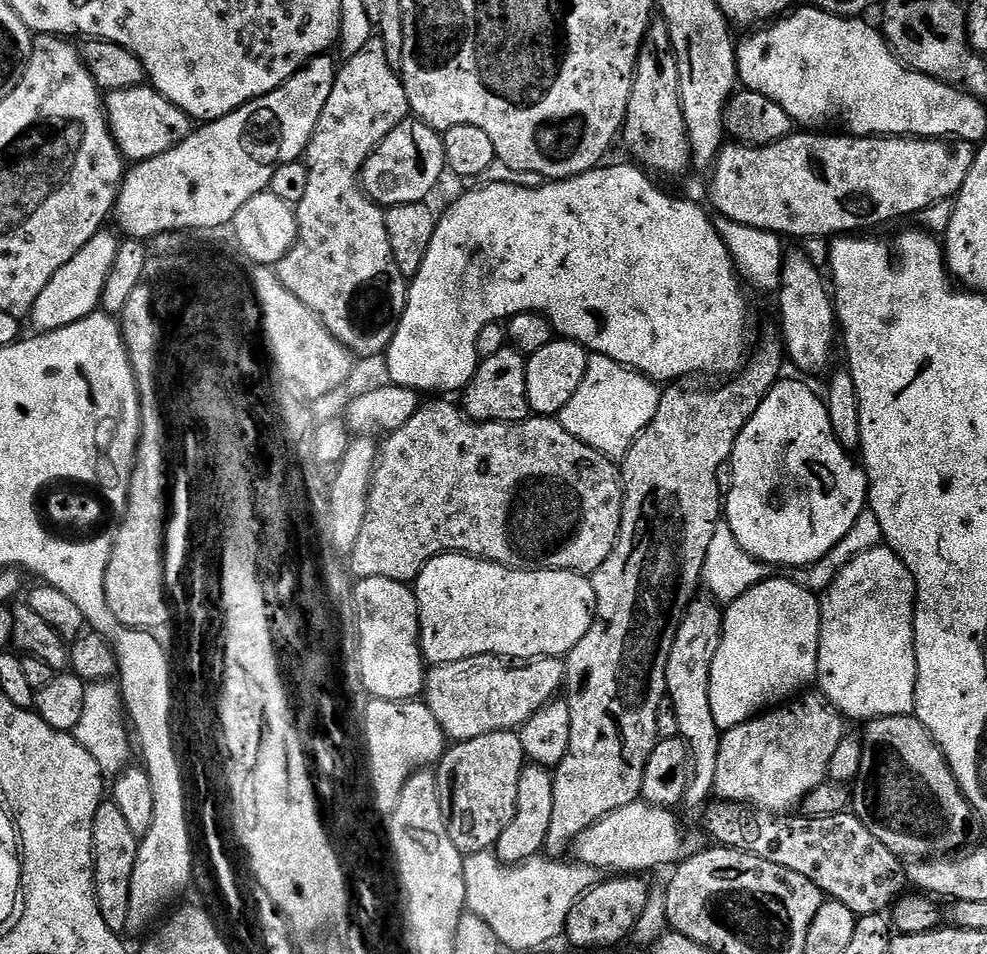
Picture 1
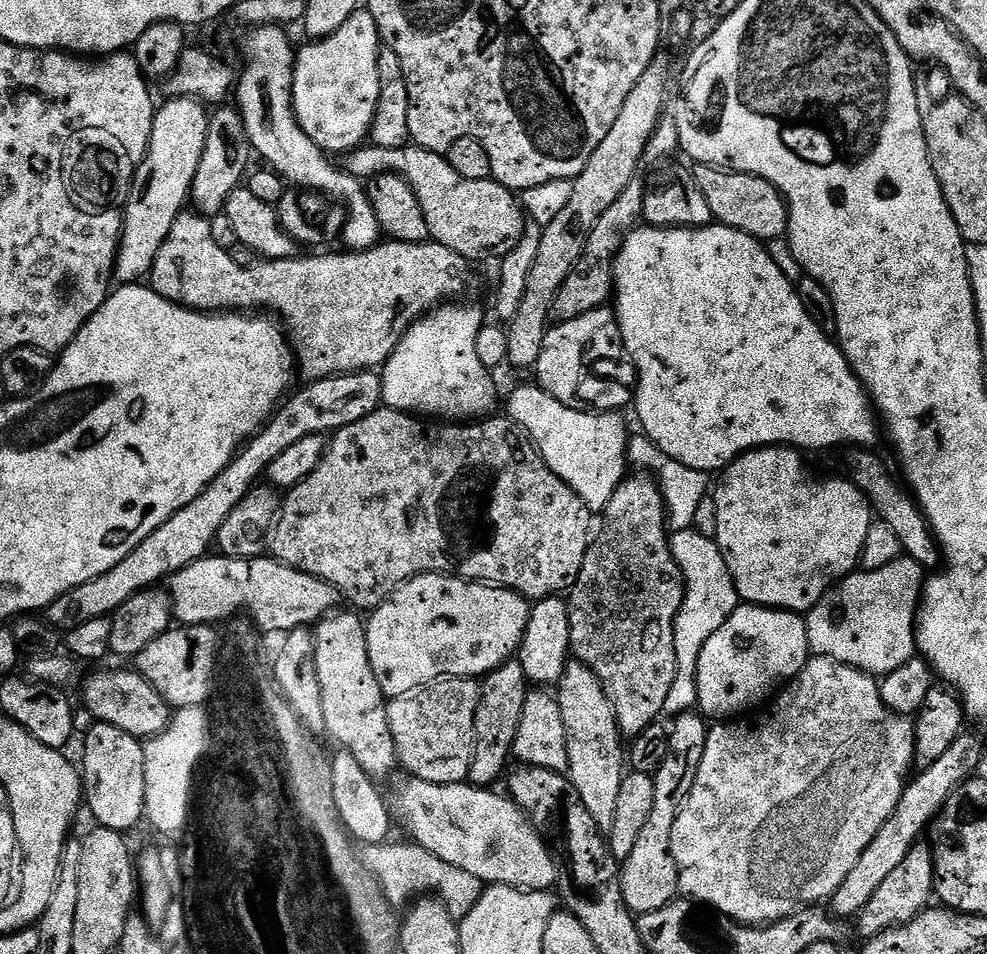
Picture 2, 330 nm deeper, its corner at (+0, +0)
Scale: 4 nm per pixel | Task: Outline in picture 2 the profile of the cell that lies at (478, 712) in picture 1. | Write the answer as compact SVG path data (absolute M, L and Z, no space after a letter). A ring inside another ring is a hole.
M441 678L433 684L410 690L410 694L391 697L388 725L394 738L396 759L409 777L435 784L462 784L468 780L472 755L476 749L476 711L480 701L480 684L472 678Z

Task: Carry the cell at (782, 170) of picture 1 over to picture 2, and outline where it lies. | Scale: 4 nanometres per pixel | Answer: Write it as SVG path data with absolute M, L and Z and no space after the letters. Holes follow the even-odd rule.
M696 164L691 173L698 190L702 190L702 198L706 198L706 206L710 206L715 223L742 230L761 242L779 240L787 233L788 205L770 182L749 172L730 172L713 168L711 164Z

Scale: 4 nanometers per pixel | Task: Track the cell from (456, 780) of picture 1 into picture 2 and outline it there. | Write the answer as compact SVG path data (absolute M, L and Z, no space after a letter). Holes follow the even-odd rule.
M516 658L483 677L476 711L476 749L472 755L472 765L468 775L471 783L477 786L492 786L500 775L500 779L505 775L509 767L508 760L510 761L512 756L512 743L518 734L518 726L522 718L522 706L526 704L529 691L528 679L519 659Z

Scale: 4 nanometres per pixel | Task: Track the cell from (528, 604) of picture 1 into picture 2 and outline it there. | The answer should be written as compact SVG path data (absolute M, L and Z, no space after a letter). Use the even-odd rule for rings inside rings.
M442 572L413 576L395 588L377 608L371 609L372 617L367 617L366 646L374 678L378 678L378 686L386 698L410 694L410 690L441 678L483 678L519 653L531 613L529 601L508 588Z

